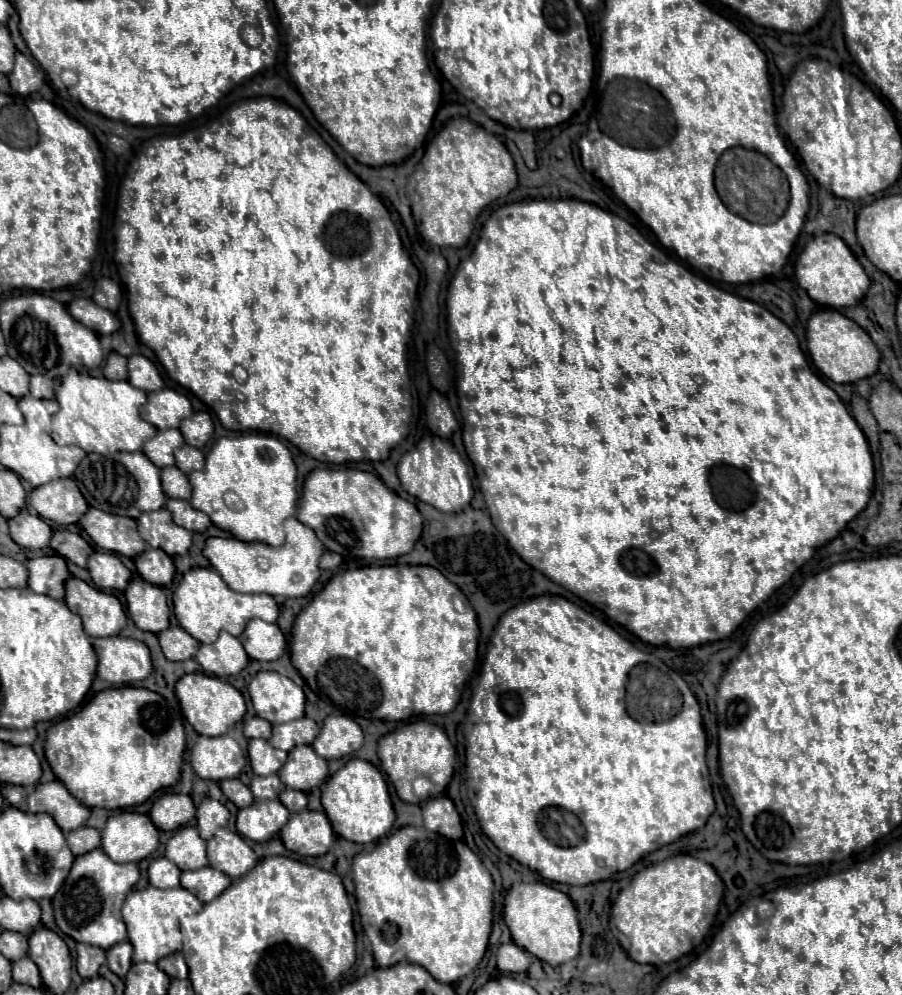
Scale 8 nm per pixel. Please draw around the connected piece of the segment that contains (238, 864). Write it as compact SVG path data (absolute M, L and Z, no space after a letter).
M220 829L206 841L206 847L210 865L230 879L246 875L256 865L256 853L252 847L238 833L230 833L228 829Z

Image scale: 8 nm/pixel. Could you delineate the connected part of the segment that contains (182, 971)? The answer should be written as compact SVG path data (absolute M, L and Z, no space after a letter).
M172 953L164 959L158 961L158 967L168 975L168 977L174 977L174 979L188 979L188 967L184 963L184 957L180 953Z

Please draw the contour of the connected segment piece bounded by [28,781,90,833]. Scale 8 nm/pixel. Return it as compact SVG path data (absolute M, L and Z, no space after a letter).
M60 781L36 785L34 793L28 797L28 811L52 815L64 833L82 827L90 815L90 809L76 803Z

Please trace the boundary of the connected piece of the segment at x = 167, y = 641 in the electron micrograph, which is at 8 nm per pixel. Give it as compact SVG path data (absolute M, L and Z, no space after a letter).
M172 625L166 631L158 633L158 641L160 641L162 653L168 661L192 659L200 647L200 643L178 625Z

